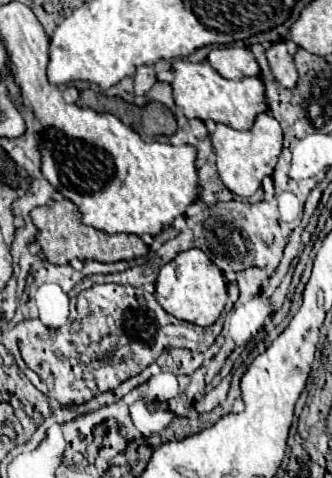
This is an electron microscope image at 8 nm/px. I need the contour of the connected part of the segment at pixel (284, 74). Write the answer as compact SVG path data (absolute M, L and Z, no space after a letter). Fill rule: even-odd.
M283 41L271 43L271 47L265 51L267 61L271 65L271 71L275 75L275 79L283 85L283 87L295 87L297 81L297 69L293 63L293 57L289 55L287 47Z

